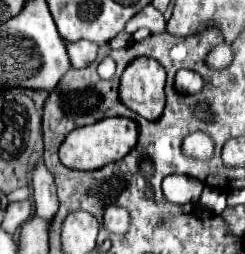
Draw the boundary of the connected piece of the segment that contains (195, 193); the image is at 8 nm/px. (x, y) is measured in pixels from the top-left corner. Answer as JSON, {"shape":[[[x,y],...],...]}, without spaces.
{"shape":[[[168,175],[162,181],[162,191],[168,201],[184,205],[184,203],[198,203],[202,193],[202,183],[192,177],[184,175]]]}

